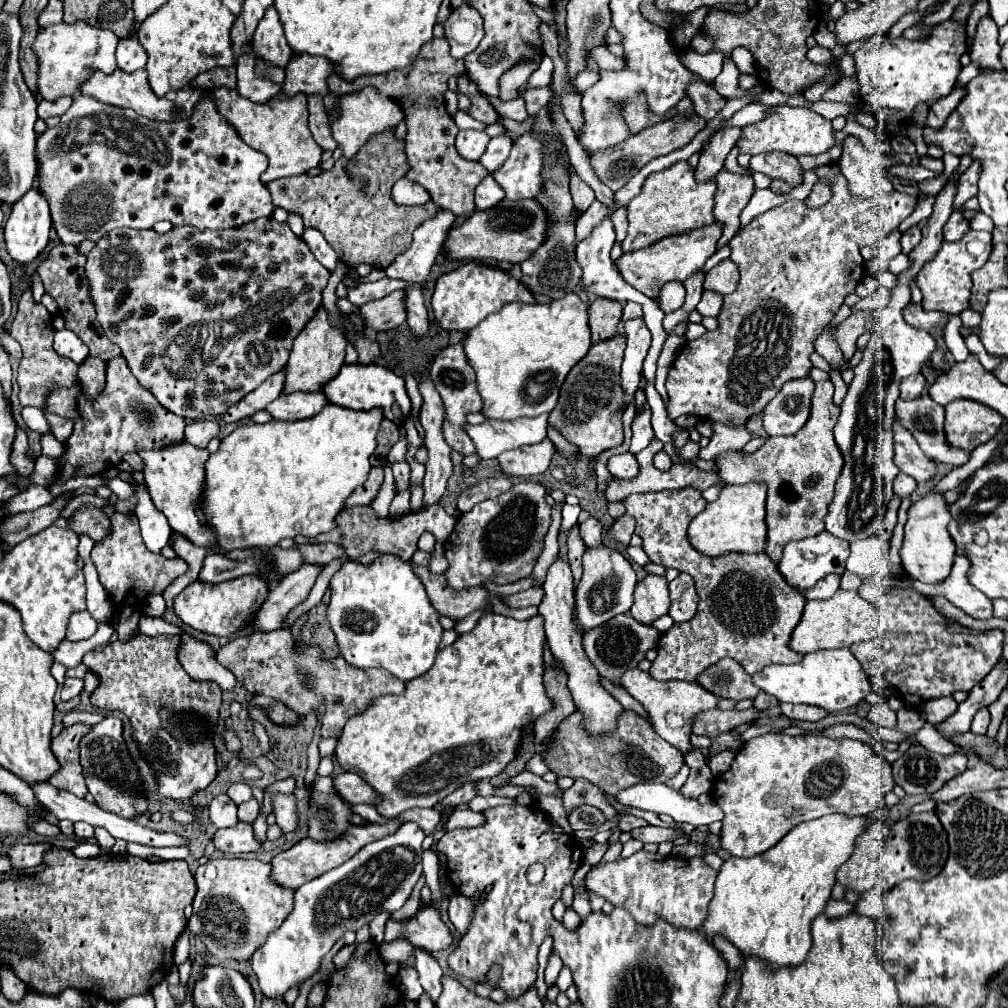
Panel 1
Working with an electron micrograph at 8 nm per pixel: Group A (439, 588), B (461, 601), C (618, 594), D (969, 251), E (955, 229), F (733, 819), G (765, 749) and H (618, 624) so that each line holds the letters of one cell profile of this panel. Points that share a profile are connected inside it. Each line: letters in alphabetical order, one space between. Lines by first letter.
A B
C
D
E
F G
H

